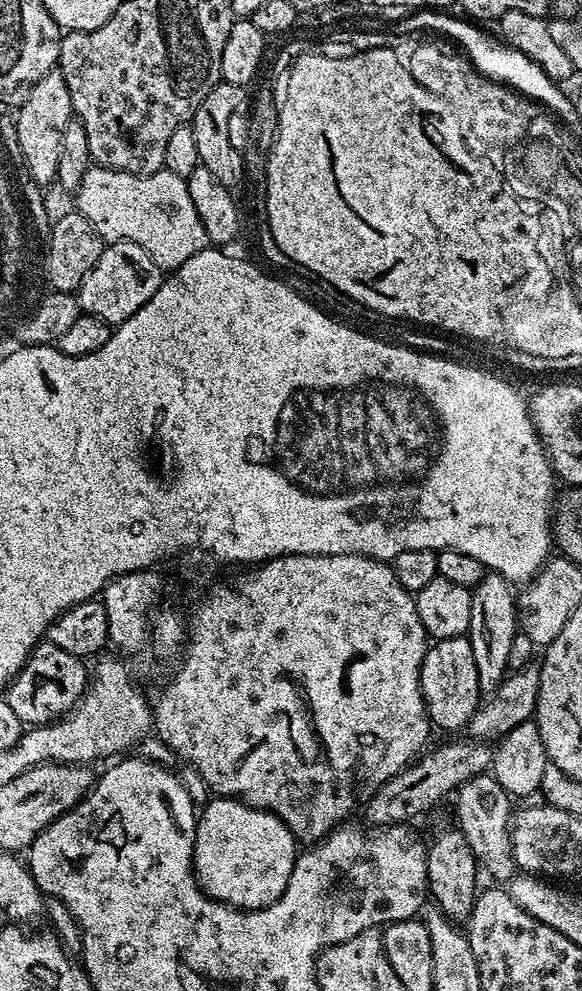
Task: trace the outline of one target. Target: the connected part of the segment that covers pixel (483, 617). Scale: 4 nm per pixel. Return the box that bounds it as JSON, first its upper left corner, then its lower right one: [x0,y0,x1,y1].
[467,572,518,694]

